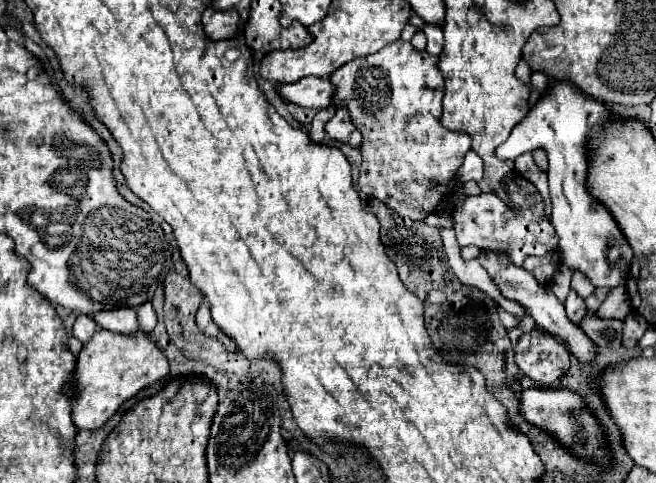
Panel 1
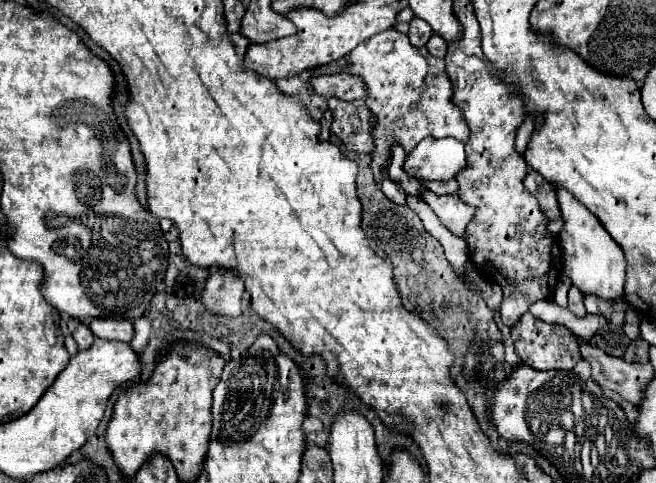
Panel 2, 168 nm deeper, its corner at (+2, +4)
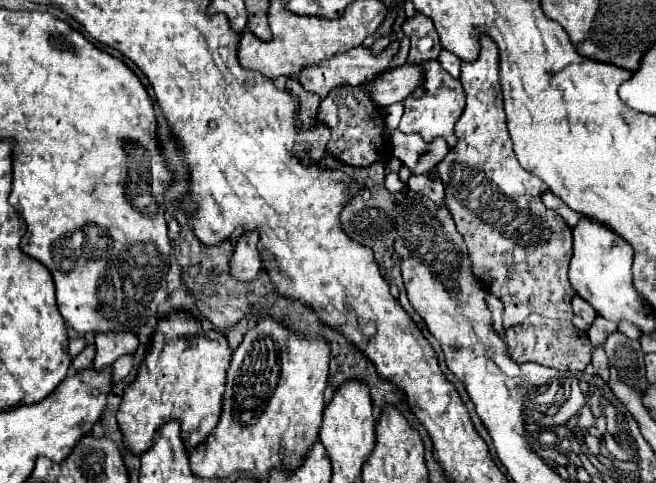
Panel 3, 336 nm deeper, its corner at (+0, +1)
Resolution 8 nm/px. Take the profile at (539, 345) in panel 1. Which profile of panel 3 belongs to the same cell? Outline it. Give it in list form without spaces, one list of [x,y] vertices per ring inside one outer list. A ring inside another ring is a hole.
[[[532,315],[516,327],[504,333],[508,353],[518,363],[538,363],[542,367],[552,367],[558,371],[584,371],[592,357],[592,345],[584,331],[576,329],[570,321],[546,321],[544,317]]]

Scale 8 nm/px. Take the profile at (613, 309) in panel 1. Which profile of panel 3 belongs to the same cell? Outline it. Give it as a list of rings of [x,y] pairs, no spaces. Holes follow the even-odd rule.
[[[596,347],[596,349],[594,349],[594,355],[592,355],[592,365],[594,365],[596,373],[598,373],[604,381],[608,381],[610,371],[608,371],[608,359],[606,359],[606,353],[604,353],[604,347]]]

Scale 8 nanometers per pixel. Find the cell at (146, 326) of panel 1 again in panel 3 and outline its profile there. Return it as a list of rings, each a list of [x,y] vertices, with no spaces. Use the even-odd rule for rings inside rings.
[[[124,355],[122,359],[118,359],[114,365],[112,365],[112,383],[118,383],[122,381],[132,369],[132,355]]]

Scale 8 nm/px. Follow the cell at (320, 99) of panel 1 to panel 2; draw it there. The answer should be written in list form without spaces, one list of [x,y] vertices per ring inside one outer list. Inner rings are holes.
[[[330,74],[330,76],[310,76],[308,80],[310,84],[310,90],[322,98],[340,98],[340,100],[358,100],[358,98],[364,98],[364,84],[360,78],[356,76],[350,76],[350,74]]]

